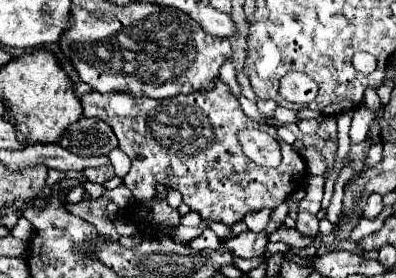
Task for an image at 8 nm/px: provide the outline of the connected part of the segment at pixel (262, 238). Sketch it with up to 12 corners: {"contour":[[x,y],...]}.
{"contour":[[246,231],[228,239],[234,257],[264,255],[266,233]]}

